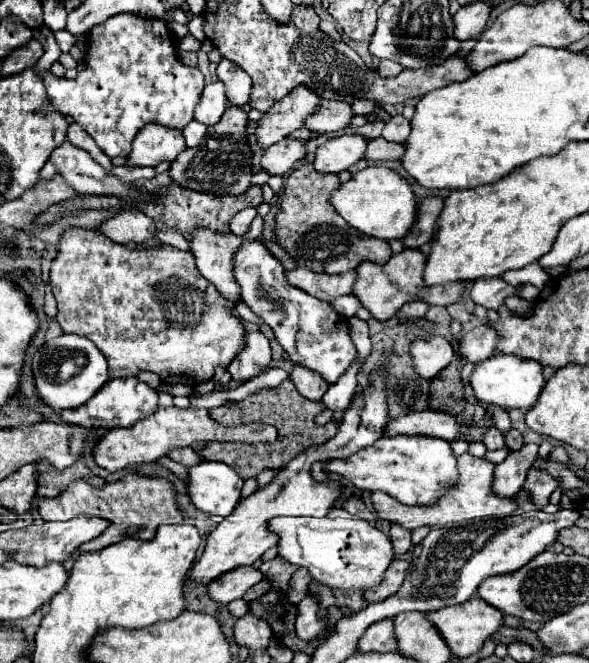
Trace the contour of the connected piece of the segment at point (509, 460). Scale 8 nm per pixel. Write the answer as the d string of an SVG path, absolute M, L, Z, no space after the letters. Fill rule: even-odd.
M525 444L519 452L509 452L505 462L495 466L493 474L493 494L503 498L513 498L527 478L527 470L533 466L537 458L537 444Z

